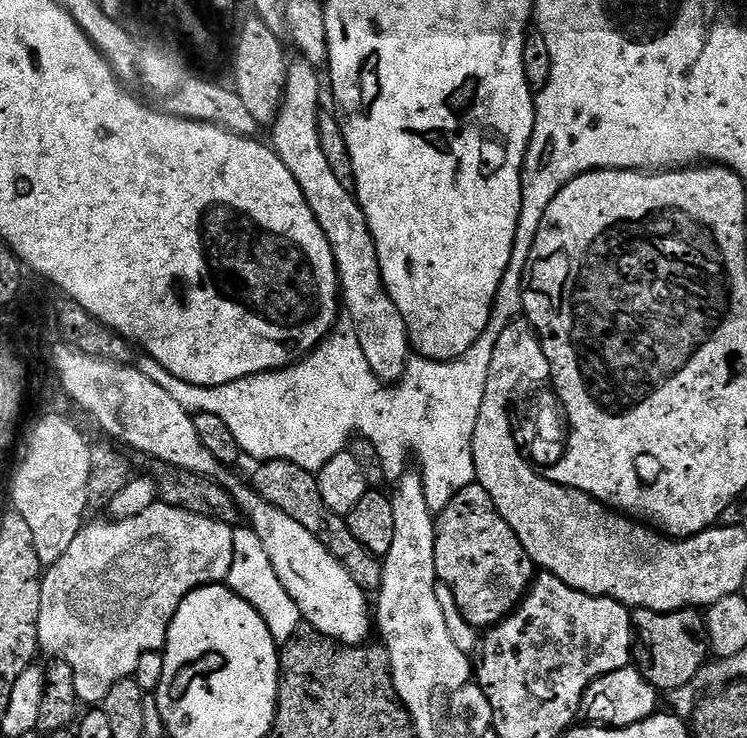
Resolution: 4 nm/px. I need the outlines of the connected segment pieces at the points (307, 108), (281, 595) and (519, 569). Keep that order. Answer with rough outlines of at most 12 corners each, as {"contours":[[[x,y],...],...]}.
{"contours":[[[289,63],[270,147],[294,174],[370,370],[403,378],[406,322],[355,195],[318,142],[320,76]],[[233,527],[226,587],[283,646],[302,628],[262,538]],[[475,482],[439,513],[437,581],[477,630],[534,579],[518,534]]]}

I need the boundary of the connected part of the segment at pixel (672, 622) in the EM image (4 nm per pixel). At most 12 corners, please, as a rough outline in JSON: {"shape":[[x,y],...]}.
{"shape":[[632,612],[634,667],[661,693],[709,663],[705,613]]}

